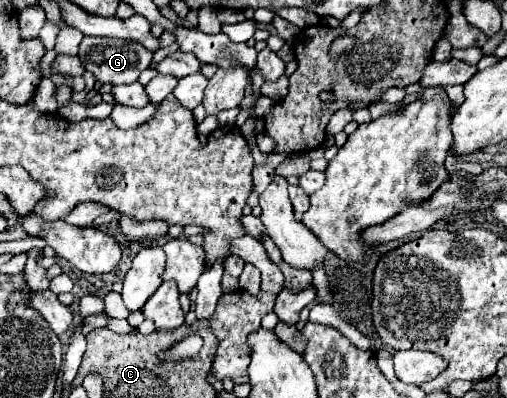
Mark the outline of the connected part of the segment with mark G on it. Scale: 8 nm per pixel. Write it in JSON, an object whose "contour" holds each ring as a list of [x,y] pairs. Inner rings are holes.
{"contour":[[[85,36],[79,46],[79,58],[89,72],[93,72],[95,80],[103,84],[131,84],[137,76],[151,64],[153,52],[133,40],[119,40],[119,38],[89,38]]]}

